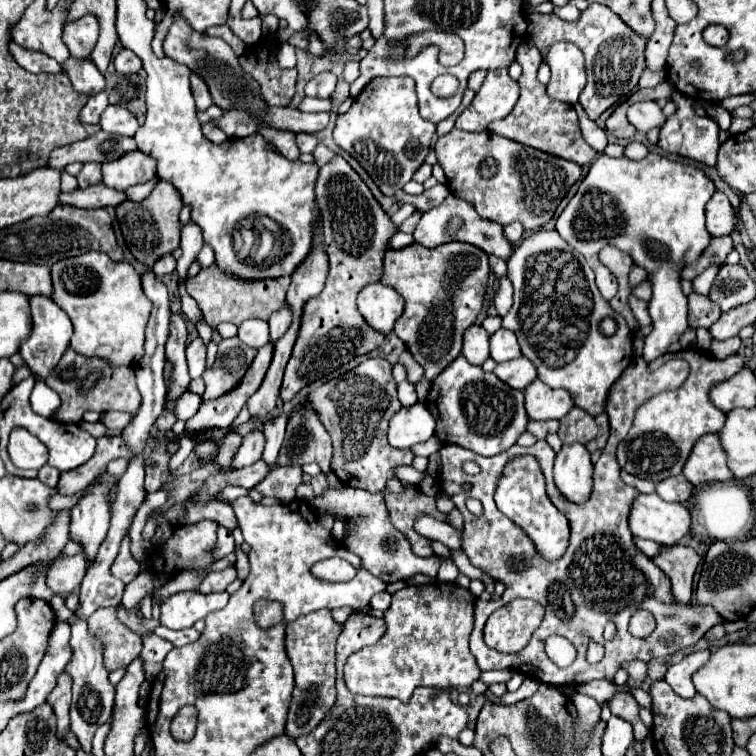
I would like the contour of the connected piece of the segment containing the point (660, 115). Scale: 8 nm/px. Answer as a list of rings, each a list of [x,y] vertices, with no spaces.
[[[638,102],[628,108],[628,120],[636,130],[648,132],[652,128],[660,128],[666,122],[666,116],[656,102]]]

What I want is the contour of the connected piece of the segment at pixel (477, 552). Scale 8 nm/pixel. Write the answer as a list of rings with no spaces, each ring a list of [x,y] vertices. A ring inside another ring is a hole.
[[[636,358],[620,380],[612,386],[610,396],[608,396],[608,406],[606,412],[610,416],[610,438],[606,448],[602,450],[600,460],[594,464],[594,488],[584,504],[574,504],[566,500],[552,478],[553,467],[556,454],[554,450],[546,444],[546,440],[538,440],[530,448],[522,448],[514,444],[506,452],[500,452],[496,456],[480,456],[474,454],[466,448],[460,448],[456,444],[444,444],[440,448],[442,456],[442,468],[438,476],[438,486],[440,490],[454,502],[454,506],[464,514],[466,526],[462,532],[462,550],[468,556],[470,564],[486,572],[490,578],[504,582],[506,590],[500,600],[481,600],[474,602],[474,625],[472,636],[470,636],[470,650],[476,656],[476,662],[480,670],[498,670],[498,668],[512,668],[532,680],[540,680],[552,686],[576,686],[590,682],[594,678],[604,678],[604,680],[614,680],[614,674],[620,670],[624,662],[632,660],[644,660],[650,662],[654,658],[664,658],[674,652],[680,652],[682,648],[694,646],[712,626],[722,622],[720,614],[712,606],[682,606],[674,604],[670,598],[670,580],[664,576],[664,572],[648,558],[644,556],[636,544],[632,542],[632,532],[628,528],[628,512],[632,500],[640,494],[636,488],[626,486],[620,480],[620,466],[616,462],[616,448],[620,440],[628,434],[636,408],[640,404],[648,402],[652,396],[666,392],[666,390],[676,390],[684,380],[688,378],[688,362],[686,360],[668,360],[664,366],[660,366],[656,372],[648,370],[648,364],[644,358]],[[520,454],[532,454],[540,460],[540,466],[546,474],[546,484],[548,484],[548,496],[554,502],[554,506],[568,516],[570,520],[570,562],[546,562],[538,552],[532,540],[526,536],[526,532],[512,524],[502,512],[496,508],[494,502],[494,488],[500,478],[500,472],[504,464]],[[466,460],[474,460],[480,464],[482,472],[476,476],[468,476],[462,472],[462,464]],[[470,482],[470,490],[462,490],[462,484]],[[466,498],[478,498],[484,504],[484,516],[474,518],[468,508],[466,508]],[[516,598],[532,598],[546,608],[546,616],[542,626],[534,632],[530,644],[520,650],[518,654],[500,654],[484,644],[482,630],[488,620],[488,616],[498,610],[500,606],[516,600]],[[640,608],[646,608],[654,614],[658,626],[656,632],[650,634],[648,638],[634,638],[628,634],[628,620],[632,614]],[[606,622],[616,624],[616,634],[612,640],[604,640],[604,626]],[[550,634],[558,634],[568,638],[576,650],[578,656],[568,668],[558,668],[544,652],[544,640]],[[590,640],[598,640],[604,644],[606,654],[600,664],[588,664],[586,662],[586,648]]]

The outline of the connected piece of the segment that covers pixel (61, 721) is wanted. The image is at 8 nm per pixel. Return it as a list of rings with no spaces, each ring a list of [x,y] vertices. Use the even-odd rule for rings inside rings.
[[[64,672],[58,676],[58,688],[52,690],[52,694],[48,696],[48,704],[52,704],[54,712],[56,712],[58,738],[66,736],[66,744],[80,750],[80,742],[76,740],[76,736],[70,730],[69,711],[72,704],[72,678]]]

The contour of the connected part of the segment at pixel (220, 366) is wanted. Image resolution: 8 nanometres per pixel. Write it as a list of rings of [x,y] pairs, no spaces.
[[[238,338],[222,340],[218,344],[218,356],[214,364],[202,374],[206,382],[206,392],[202,400],[204,402],[214,400],[226,394],[228,390],[232,390],[246,374],[254,356],[256,356],[256,348],[248,348],[246,344],[240,344]]]

